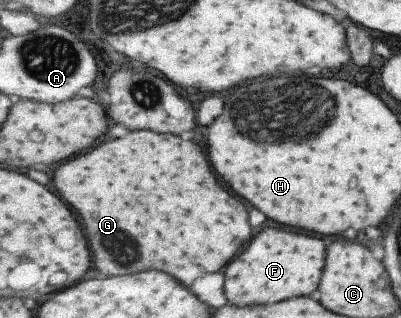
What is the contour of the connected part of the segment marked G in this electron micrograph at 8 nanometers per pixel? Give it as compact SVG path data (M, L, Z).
M133 131L127 137L119 137L119 139L111 139L101 143L99 147L91 149L85 155L79 155L75 159L65 161L57 171L55 171L55 179L53 179L57 191L61 193L61 197L77 211L77 215L81 217L83 225L85 225L85 233L93 251L93 263L101 273L109 275L125 275L125 273L139 273L139 271L147 271L147 269L161 269L169 275L173 275L177 281L191 285L191 281L195 281L197 277L201 277L203 273L215 273L221 271L223 265L227 265L241 249L241 245L245 245L251 237L253 237L253 229L249 225L249 213L247 207L235 197L231 195L213 175L211 165L207 161L207 157L203 155L201 147L193 141L183 141L177 135L163 135L163 133L155 133L155 131Z

